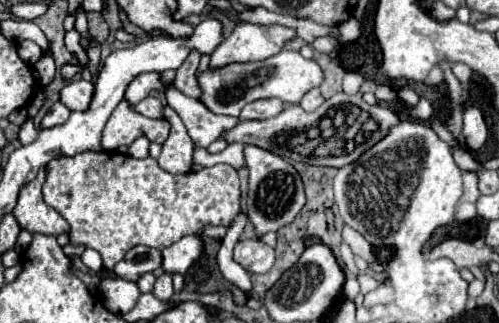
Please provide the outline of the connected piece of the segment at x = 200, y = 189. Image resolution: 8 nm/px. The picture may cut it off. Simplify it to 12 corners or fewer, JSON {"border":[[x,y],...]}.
{"border":[[53,159],[43,197],[113,269],[241,213],[231,165]]}

